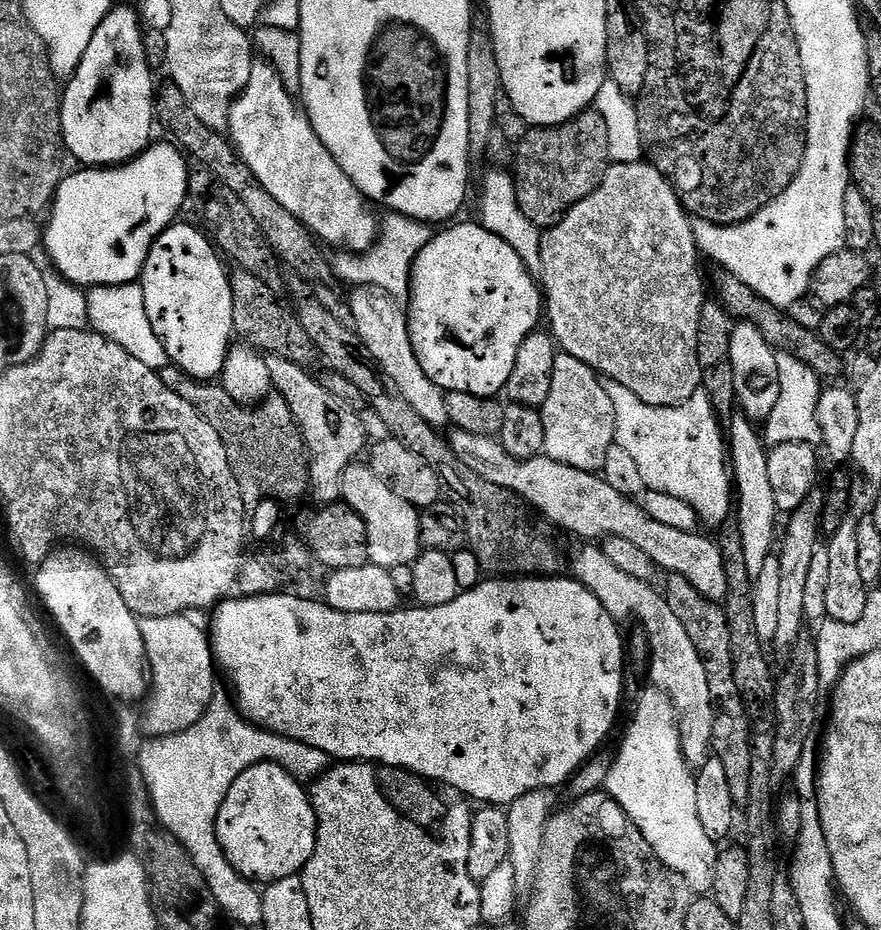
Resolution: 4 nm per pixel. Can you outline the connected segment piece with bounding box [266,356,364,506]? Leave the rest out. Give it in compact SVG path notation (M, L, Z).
M268 356L266 359L266 370L270 370L270 382L275 395L286 398L286 402L296 419L296 424L300 427L304 444L308 447L310 478L312 479L310 485L311 499L316 499L315 503L320 506L337 503L344 491L342 478L346 474L348 467L361 459L360 451L364 448L364 424L360 421L363 420L361 413L346 410L346 406L342 406L342 402L338 402L338 398L334 398L324 389L323 383L317 377L315 380L308 373L311 371L307 367L290 362L286 358Z

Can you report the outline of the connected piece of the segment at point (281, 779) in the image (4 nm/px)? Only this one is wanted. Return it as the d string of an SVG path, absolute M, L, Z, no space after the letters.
M277 764L250 766L245 772L238 774L238 778L234 778L234 786L230 786L230 794L226 794L218 810L216 837L225 858L230 862L230 866L234 866L239 876L245 876L246 879L264 886L274 880L300 876L306 862L310 862L316 845L316 815L305 785L299 784Z

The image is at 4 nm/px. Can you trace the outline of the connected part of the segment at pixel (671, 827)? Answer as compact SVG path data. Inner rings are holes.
M648 686L640 696L640 705L628 724L620 753L616 761L611 761L606 791L618 801L634 826L642 830L642 838L650 842L664 865L682 874L693 893L711 893L710 842L706 830L702 830L702 822L698 822L696 777L680 749L680 731L670 698L655 686Z

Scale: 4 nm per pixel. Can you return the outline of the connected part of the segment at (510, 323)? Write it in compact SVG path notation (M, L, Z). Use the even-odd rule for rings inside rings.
M480 222L456 224L437 231L432 241L418 254L412 267L412 282L406 297L406 315L410 342L426 378L445 392L499 397L510 374L518 349L542 320L542 288L537 277L528 271L510 243L491 233Z

